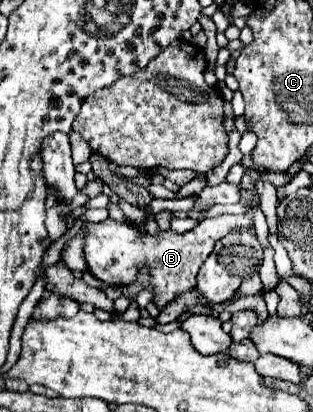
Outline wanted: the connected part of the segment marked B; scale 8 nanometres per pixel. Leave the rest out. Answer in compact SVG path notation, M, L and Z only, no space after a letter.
M223 214L223 216L217 216L217 218L205 218L201 220L193 230L185 232L185 234L177 234L173 230L165 230L165 232L159 232L157 236L149 236L145 232L139 232L131 222L115 222L111 218L103 220L103 222L87 222L87 227L90 229L89 238L89 272L99 278L101 282L109 284L109 286L129 286L137 280L137 274L143 266L149 268L149 288L153 288L153 302L159 310L163 310L177 292L185 292L185 290L191 290L195 288L195 276L197 276L197 270L201 268L201 264L205 262L205 258L211 254L213 250L213 244L223 236L223 234L229 234L233 228L247 228L253 224L251 218L247 216L229 216L229 214Z

